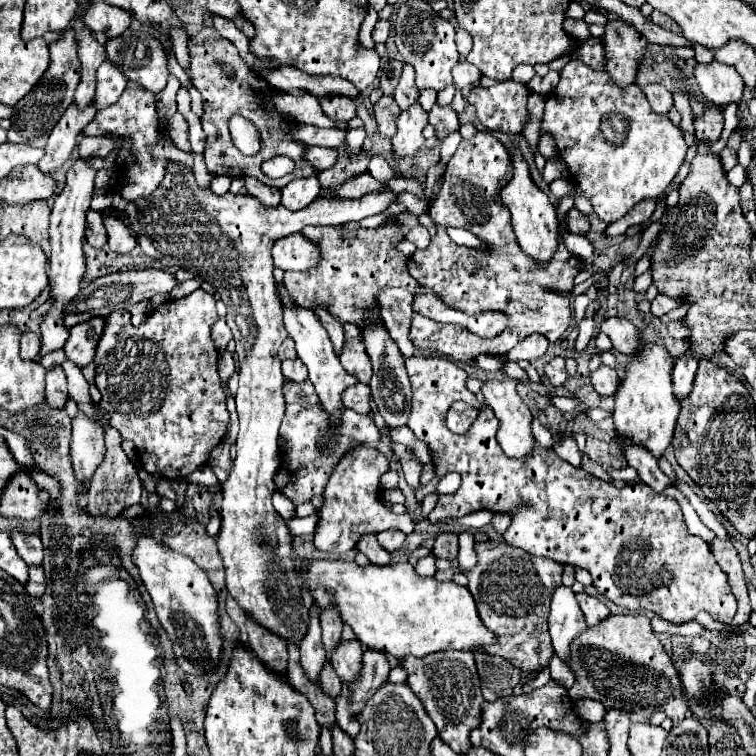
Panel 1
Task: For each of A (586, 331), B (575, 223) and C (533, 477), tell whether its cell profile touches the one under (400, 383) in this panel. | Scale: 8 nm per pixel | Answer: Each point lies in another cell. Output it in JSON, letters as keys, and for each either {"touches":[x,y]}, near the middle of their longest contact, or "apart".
{"A":"apart","B":"apart","C":{"touches":[411,390]}}

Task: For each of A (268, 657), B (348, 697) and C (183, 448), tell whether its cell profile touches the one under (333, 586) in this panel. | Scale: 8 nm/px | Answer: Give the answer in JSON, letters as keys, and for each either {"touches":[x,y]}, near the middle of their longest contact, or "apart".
{"A":"apart","B":{"touches":[375,649]},"C":"apart"}

